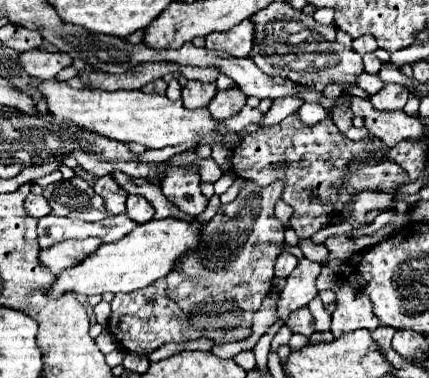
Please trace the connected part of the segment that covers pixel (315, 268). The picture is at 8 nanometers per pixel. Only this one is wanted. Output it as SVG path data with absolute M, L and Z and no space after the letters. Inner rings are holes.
M309 259L299 261L295 271L289 275L285 289L279 293L279 299L275 303L277 309L275 321L285 323L289 319L289 313L309 305L309 301L317 295L315 279L319 271L321 271L319 263L311 263Z

